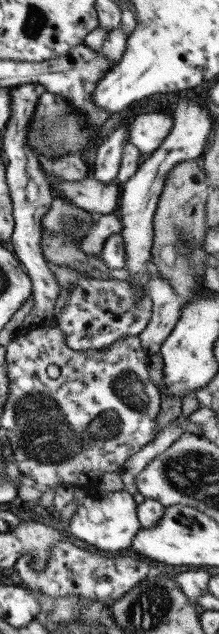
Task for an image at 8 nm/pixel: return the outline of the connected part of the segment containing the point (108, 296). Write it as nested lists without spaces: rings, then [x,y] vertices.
[[[80,278],[69,292],[61,312],[52,317],[73,351],[100,349],[123,335],[138,335],[149,322],[152,303],[126,281]]]

